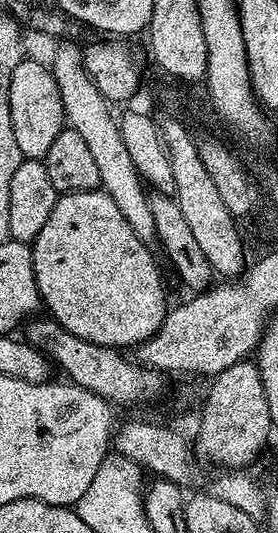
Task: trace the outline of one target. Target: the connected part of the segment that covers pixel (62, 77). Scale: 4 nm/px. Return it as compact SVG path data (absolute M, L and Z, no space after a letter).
M62 45L54 53L52 74L56 79L56 87L60 87L60 99L64 103L66 124L81 135L100 170L100 188L116 203L116 207L128 219L132 231L148 246L155 244L156 222L152 219L150 193L142 176L136 171L136 163L132 163L132 155L128 155L128 147L124 147L124 139L120 139L118 130L119 118L110 114L111 102L92 83L88 71L82 65L82 49L74 45Z

